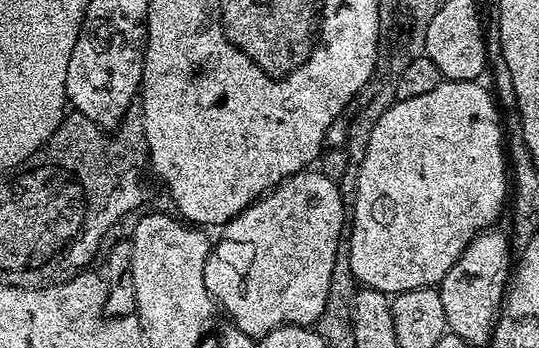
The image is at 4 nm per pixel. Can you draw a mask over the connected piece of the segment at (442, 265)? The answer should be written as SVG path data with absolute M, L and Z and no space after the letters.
M444 80L433 92L425 92L425 96L413 96L404 102L396 101L388 111L376 122L369 136L368 152L364 162L359 165L359 183L356 186L355 223L350 223L349 237L352 240L352 268L356 283L369 290L380 290L382 294L394 296L410 290L421 290L434 287L453 268L453 264L461 256L461 252L480 232L494 227L509 198L509 162L505 157L505 130L499 127L499 114L495 111L496 99L492 91L474 82L452 82Z

